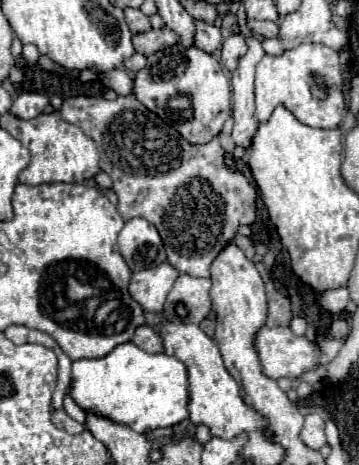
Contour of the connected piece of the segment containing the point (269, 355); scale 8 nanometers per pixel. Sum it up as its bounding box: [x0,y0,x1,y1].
[254,326,318,380]

